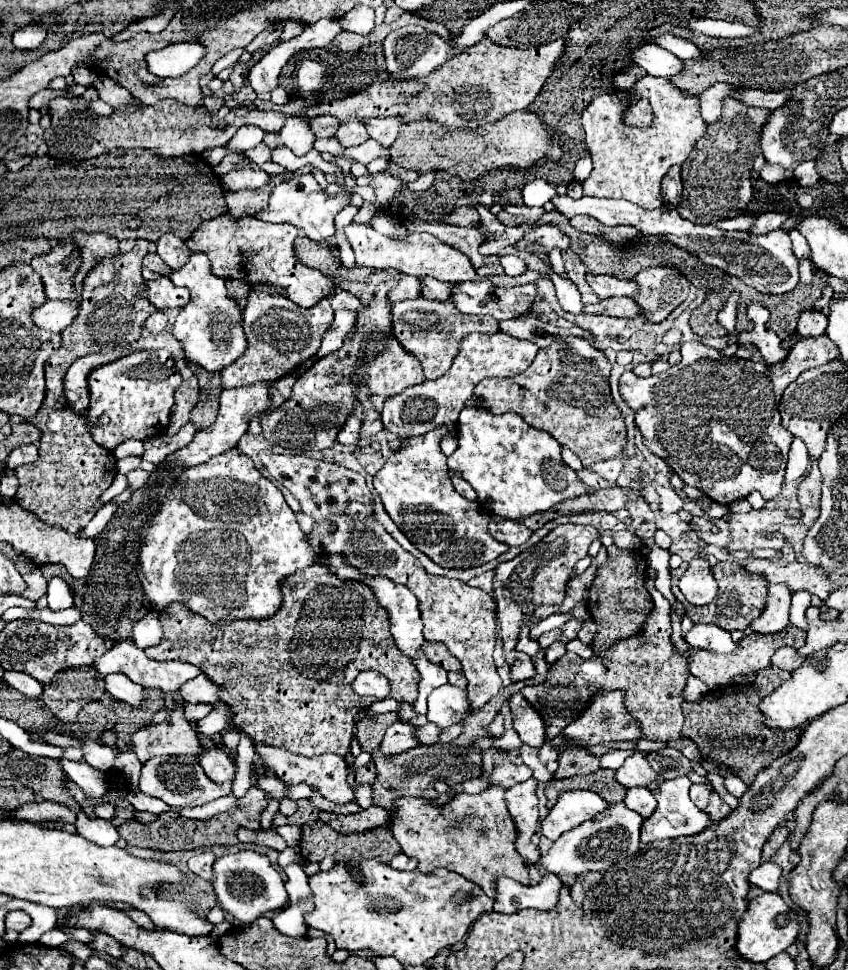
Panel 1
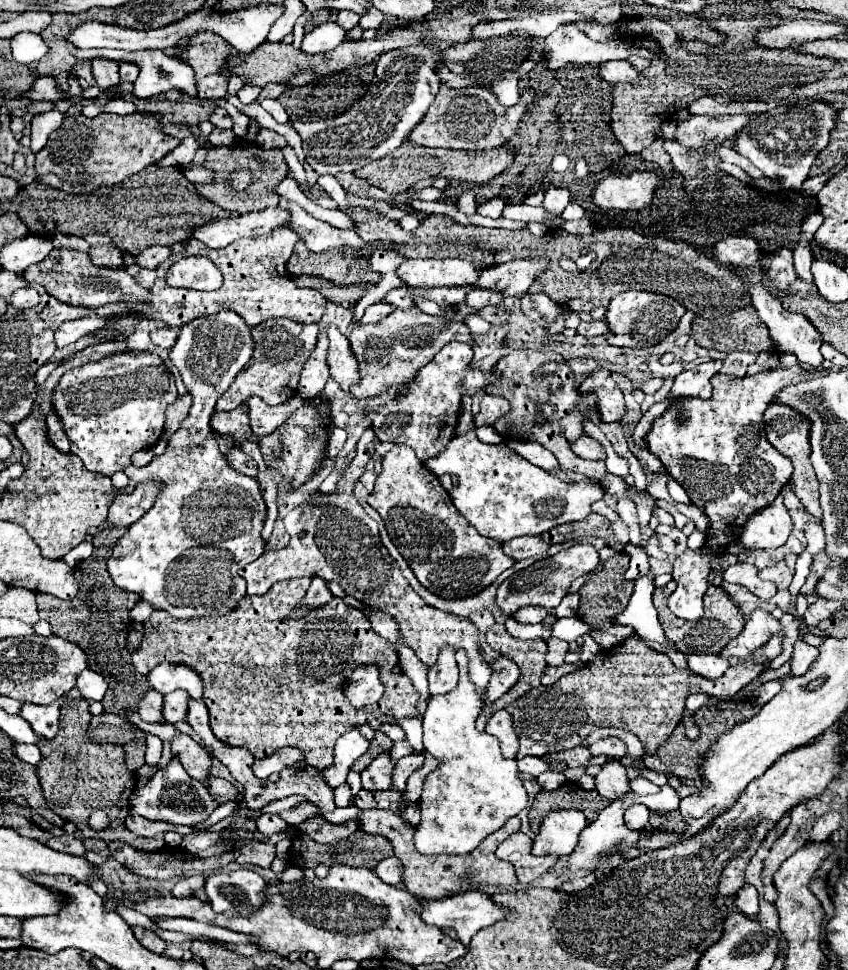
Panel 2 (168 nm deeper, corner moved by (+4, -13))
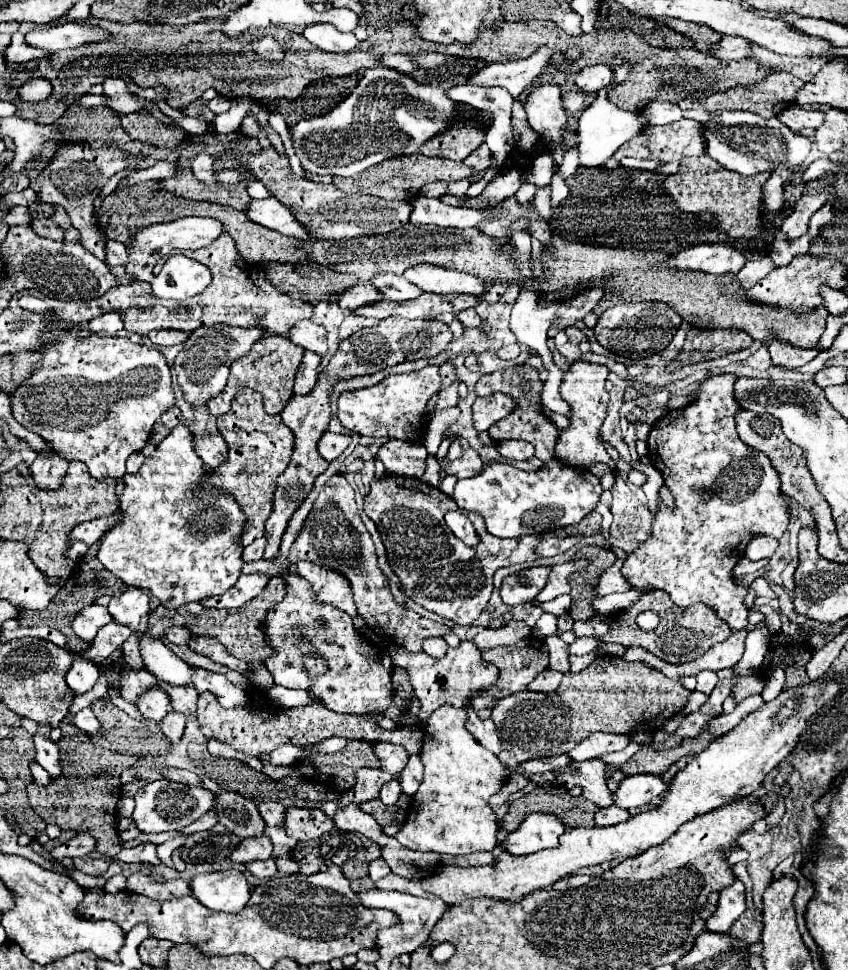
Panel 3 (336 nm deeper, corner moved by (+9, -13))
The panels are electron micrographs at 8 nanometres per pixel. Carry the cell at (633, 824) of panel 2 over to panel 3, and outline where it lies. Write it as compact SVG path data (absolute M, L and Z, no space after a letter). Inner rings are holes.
M618 806L600 808L600 812L594 816L596 826L614 826L614 824L626 822L628 818L630 818L630 814L624 808L618 808Z

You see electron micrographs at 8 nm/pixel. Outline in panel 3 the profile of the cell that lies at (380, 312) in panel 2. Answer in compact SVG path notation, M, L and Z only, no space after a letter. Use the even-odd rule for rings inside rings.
M348 312L344 322L342 322L342 326L340 326L340 340L352 336L354 332L362 330L364 326L374 326L374 324L376 324L374 318L364 318L364 316L358 316L354 312Z

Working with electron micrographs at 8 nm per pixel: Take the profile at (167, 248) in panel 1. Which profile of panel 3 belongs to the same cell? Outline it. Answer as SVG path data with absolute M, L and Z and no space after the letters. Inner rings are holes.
M106 240L106 262L110 266L124 266L126 264L126 246L116 240Z

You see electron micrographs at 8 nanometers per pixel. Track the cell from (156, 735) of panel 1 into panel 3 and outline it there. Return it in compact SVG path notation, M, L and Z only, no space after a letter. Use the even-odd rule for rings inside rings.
M124 666L124 674L120 680L120 694L126 702L136 704L138 696L144 694L146 690L154 688L158 680L148 672L148 670L132 670L130 666Z

